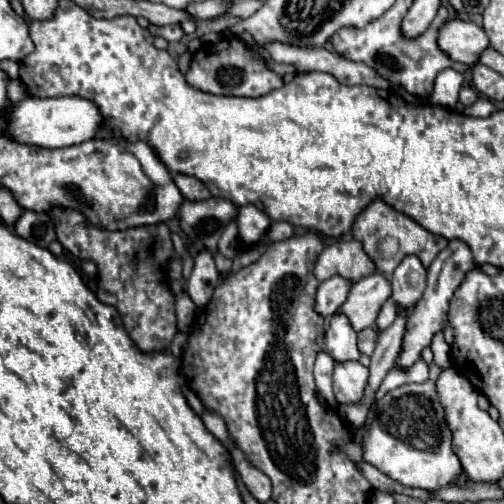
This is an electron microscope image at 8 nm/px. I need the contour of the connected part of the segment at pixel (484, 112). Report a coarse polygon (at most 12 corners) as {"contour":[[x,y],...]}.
{"contour":[[479,97],[465,107],[463,113],[473,117],[487,117],[496,110],[492,102]]}

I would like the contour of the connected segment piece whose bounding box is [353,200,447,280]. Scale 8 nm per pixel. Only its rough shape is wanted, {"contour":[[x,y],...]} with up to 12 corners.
{"contour":[[383,200],[353,224],[377,270],[389,280],[415,254],[429,268],[445,248]]}

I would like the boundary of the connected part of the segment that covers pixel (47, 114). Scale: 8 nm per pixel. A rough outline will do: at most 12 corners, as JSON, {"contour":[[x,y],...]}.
{"contour":[[79,96],[13,104],[9,136],[41,148],[91,140],[103,114]]}

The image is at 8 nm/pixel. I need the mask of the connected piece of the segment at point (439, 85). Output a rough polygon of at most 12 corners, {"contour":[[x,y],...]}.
{"contour":[[451,68],[435,78],[429,102],[455,108],[463,74]]}

